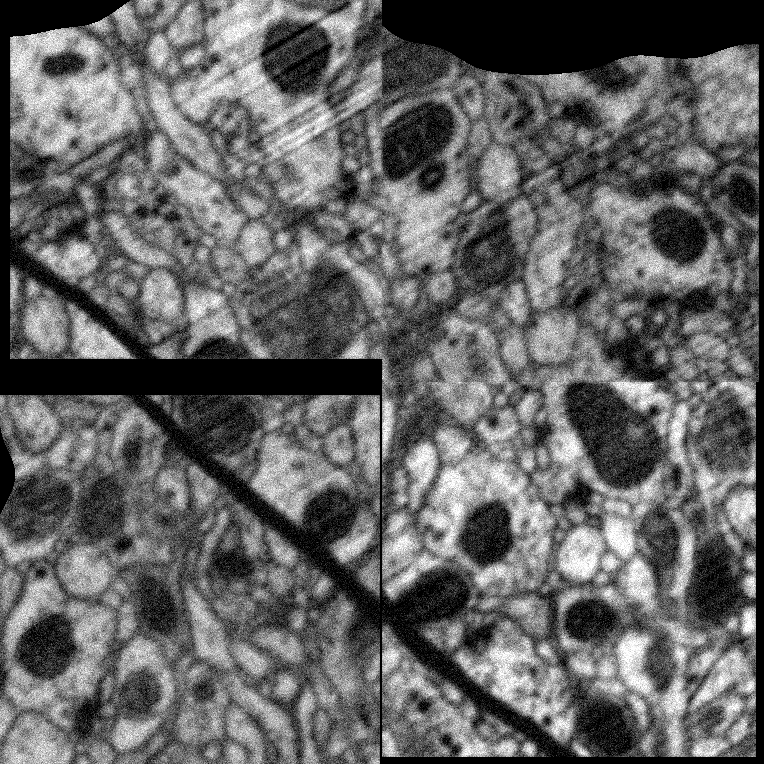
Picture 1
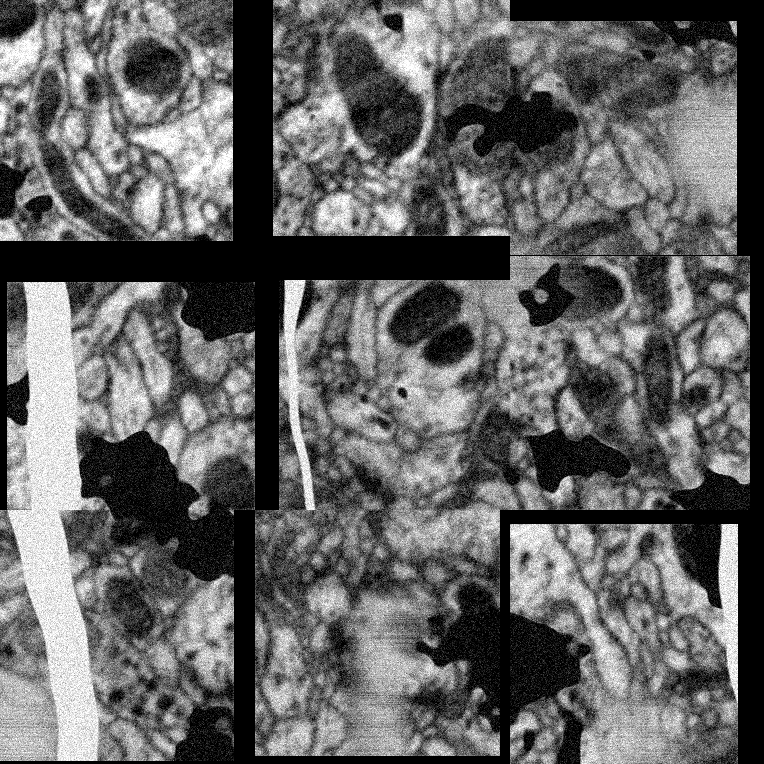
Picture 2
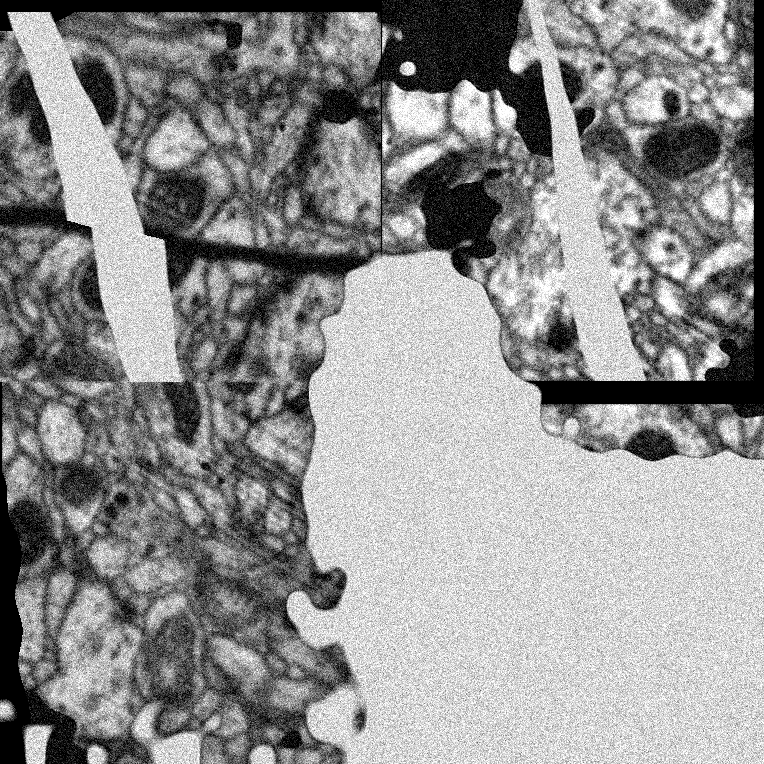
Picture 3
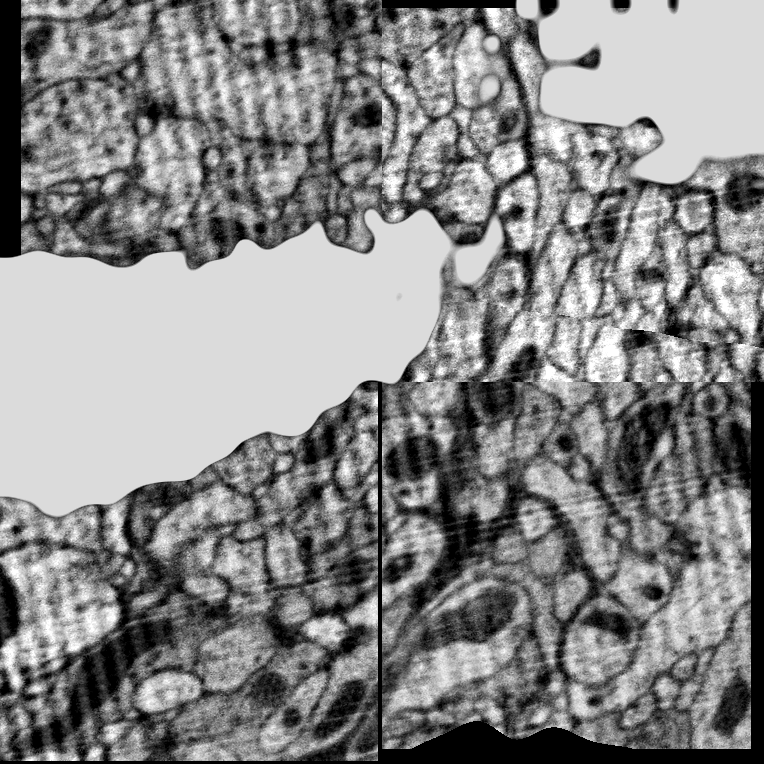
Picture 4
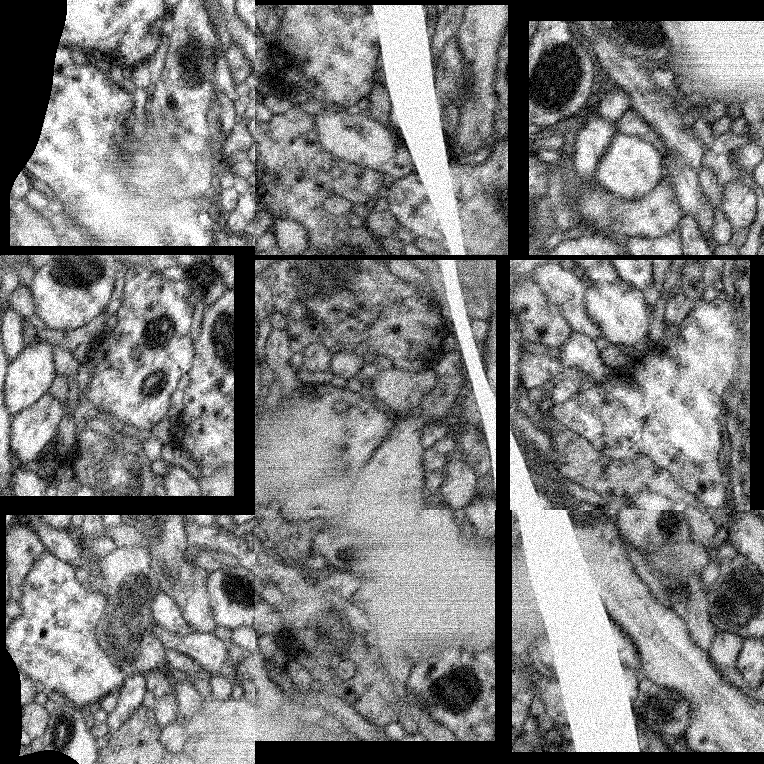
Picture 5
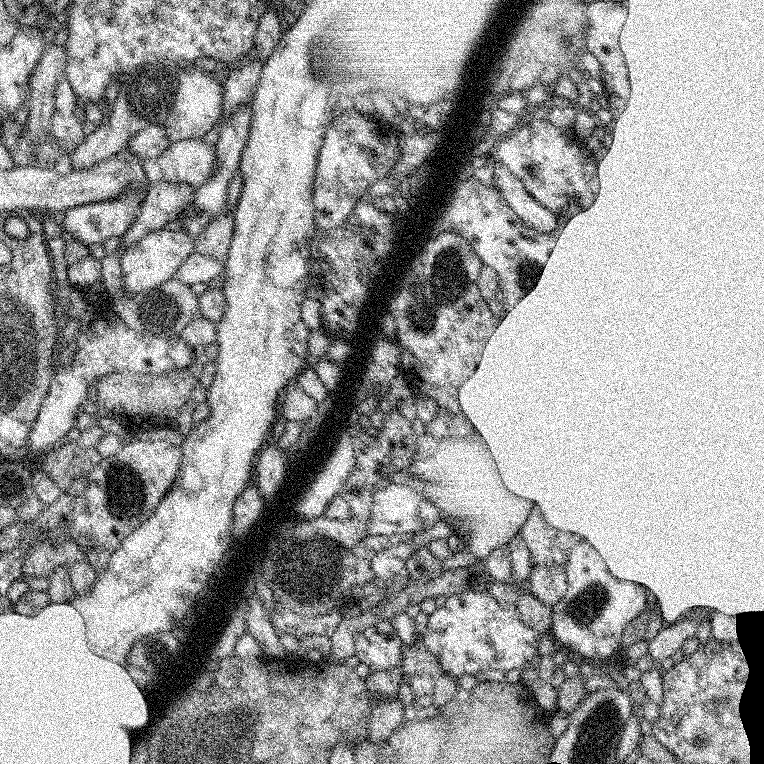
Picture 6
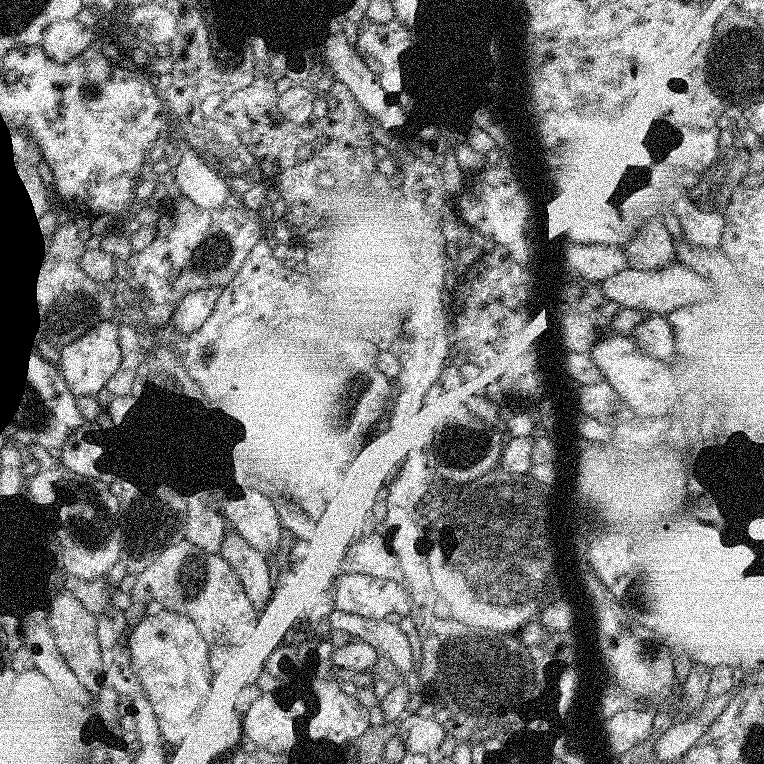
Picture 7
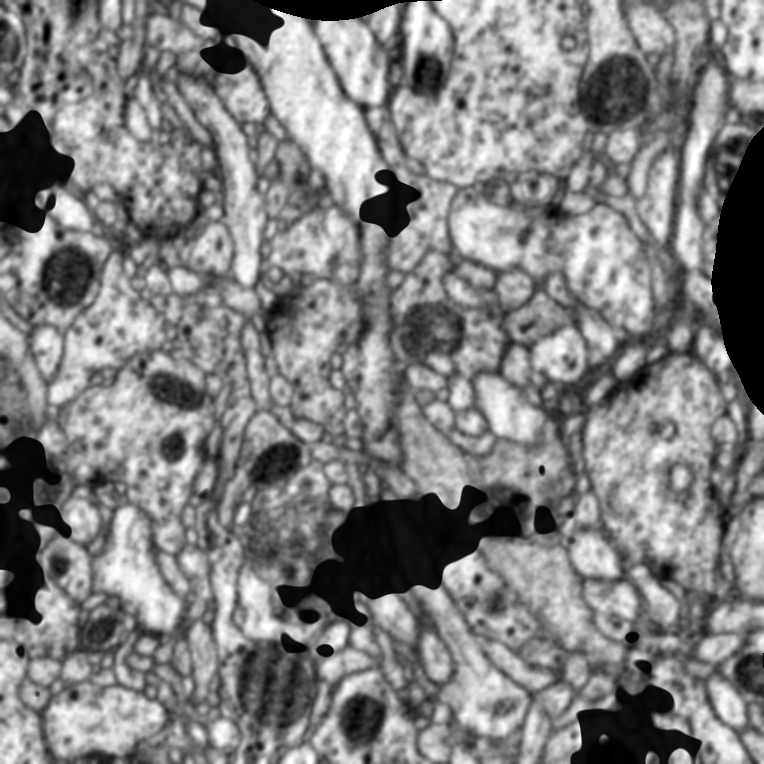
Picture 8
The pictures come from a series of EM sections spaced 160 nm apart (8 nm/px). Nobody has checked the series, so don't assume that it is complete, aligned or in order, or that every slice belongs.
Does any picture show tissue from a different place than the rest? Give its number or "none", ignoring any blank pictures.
4

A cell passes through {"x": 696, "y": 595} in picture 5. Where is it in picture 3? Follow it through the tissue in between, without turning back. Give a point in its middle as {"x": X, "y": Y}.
{"x": 716, "y": 201}

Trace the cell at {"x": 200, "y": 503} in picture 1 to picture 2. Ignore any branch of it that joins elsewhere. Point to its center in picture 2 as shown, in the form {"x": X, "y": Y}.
{"x": 87, "y": 91}

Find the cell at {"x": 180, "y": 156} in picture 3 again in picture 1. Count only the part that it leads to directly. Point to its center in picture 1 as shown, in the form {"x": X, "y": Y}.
{"x": 499, "y": 171}

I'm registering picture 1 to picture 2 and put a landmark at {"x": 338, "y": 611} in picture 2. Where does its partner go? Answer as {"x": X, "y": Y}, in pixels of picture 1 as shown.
{"x": 624, "y": 212}

